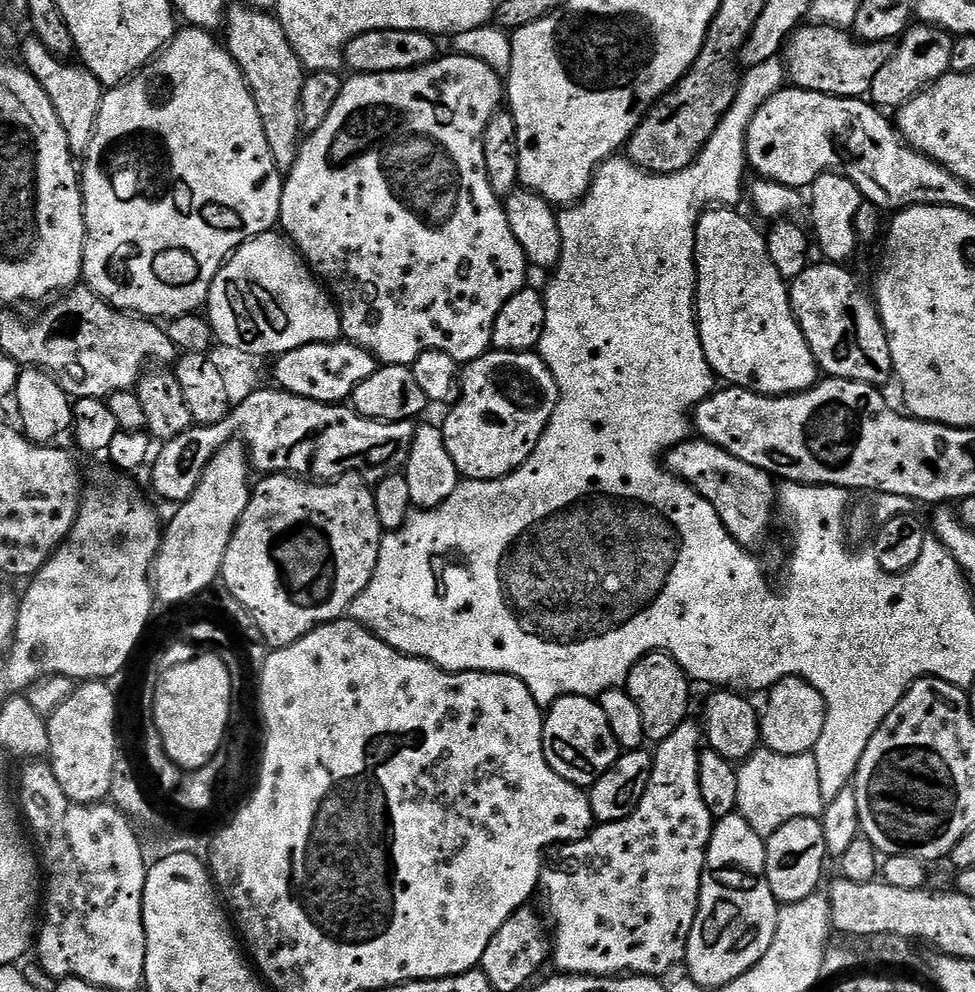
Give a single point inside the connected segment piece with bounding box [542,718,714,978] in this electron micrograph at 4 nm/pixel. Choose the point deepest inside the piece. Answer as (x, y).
(623, 899)

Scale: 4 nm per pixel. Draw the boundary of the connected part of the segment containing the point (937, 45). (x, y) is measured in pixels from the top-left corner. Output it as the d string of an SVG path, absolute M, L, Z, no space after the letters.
M911 25L901 37L898 50L893 51L882 70L875 75L869 92L871 101L884 110L893 108L898 110L908 104L910 100L931 87L943 76L951 71L950 54L952 53L951 35L943 29L931 25Z

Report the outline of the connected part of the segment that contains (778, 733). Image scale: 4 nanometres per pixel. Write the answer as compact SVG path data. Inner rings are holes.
M787 676L785 680L779 680L767 693L768 705L762 708L762 715L760 717L760 738L763 747L769 752L777 752L779 756L806 756L813 751L812 747L819 745L824 738L824 727L826 726L826 718L828 717L828 707L824 704L822 694L814 686L810 686L807 680L800 679L799 676Z

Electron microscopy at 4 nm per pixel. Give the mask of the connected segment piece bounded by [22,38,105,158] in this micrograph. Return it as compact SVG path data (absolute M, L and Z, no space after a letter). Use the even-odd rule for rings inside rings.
M28 38L23 41L22 53L24 52L23 67L46 90L46 98L54 106L58 114L58 122L62 122L62 130L66 130L66 142L70 146L73 157L80 158L87 153L90 142L94 138L94 130L100 113L100 102L104 99L105 89L90 74L88 69L76 62L50 54L46 46L40 40Z

